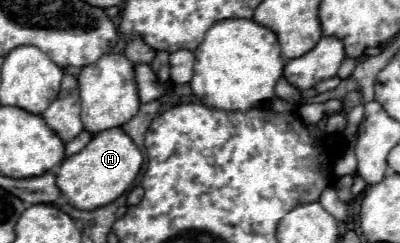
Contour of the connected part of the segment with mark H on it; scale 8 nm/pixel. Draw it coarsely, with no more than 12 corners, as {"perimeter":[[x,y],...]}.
{"perimeter":[[122,128],[64,158],[56,184],[94,210],[122,196],[144,158]]}

